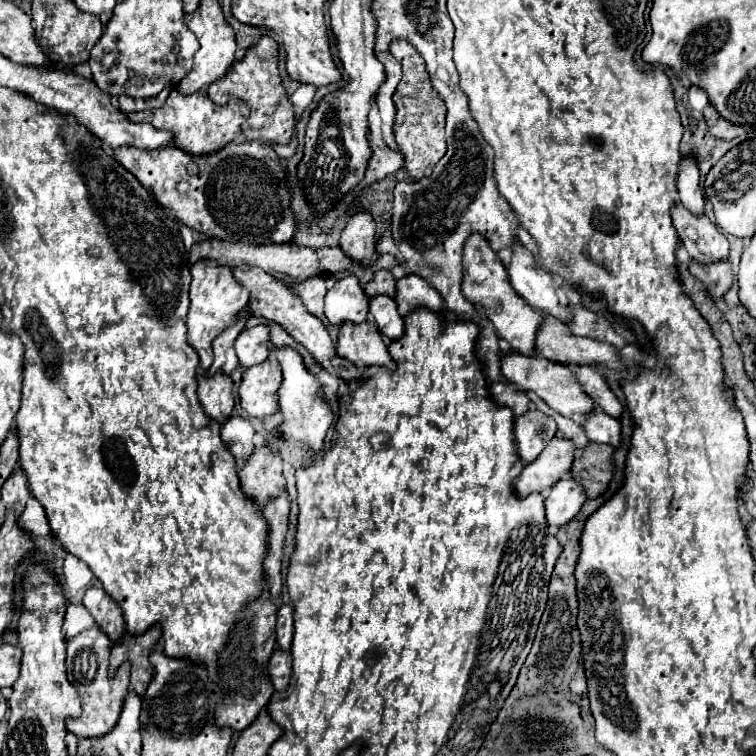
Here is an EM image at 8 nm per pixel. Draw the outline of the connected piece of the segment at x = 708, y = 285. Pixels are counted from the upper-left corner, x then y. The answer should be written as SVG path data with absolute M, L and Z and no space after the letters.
M728 260L714 262L714 264L698 264L698 262L692 262L690 264L690 274L696 276L704 284L704 288L708 290L708 294L714 300L722 300L724 294L730 290L732 280L734 280Z

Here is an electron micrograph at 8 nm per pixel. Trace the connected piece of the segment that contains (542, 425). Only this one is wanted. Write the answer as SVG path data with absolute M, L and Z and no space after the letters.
M530 408L526 414L514 420L514 444L520 454L520 460L532 462L544 446L554 438L556 422L544 412Z

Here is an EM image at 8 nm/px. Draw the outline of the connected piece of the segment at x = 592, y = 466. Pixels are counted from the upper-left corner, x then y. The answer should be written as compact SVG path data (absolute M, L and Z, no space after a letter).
M590 442L574 456L572 478L584 486L588 498L600 496L612 478L612 452L610 444Z

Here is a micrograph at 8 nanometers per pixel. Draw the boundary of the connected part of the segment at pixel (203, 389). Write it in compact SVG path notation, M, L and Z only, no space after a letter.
M216 374L212 378L198 376L198 400L208 418L224 424L234 410L230 376L226 374Z

